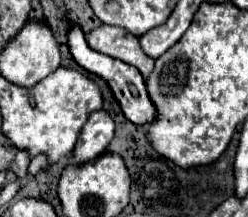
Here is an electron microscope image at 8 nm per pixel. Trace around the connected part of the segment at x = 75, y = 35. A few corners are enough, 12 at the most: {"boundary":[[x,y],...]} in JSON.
{"boundary":[[72,19],[74,61],[104,79],[136,125],[156,119],[144,77],[132,65],[90,49]]}

